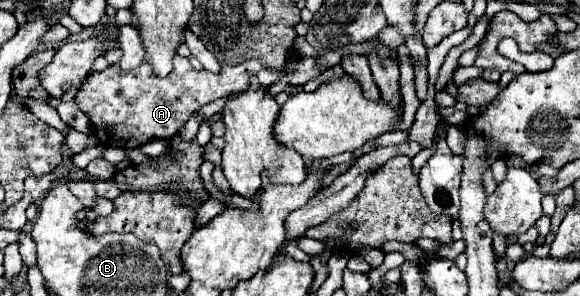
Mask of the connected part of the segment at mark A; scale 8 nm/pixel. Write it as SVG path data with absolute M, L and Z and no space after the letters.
M176 54L174 68L166 78L158 78L158 74L150 70L150 64L146 60L134 70L122 70L118 64L110 64L102 72L92 72L82 82L76 94L76 104L90 118L92 130L104 146L118 146L122 150L128 150L138 148L154 138L170 140L204 104L224 98L232 92L246 90L250 86L248 82L250 74L256 74L258 82L266 88L278 82L288 68L292 68L292 72L288 74L288 84L304 86L308 80L314 80L328 66L320 66L318 58L302 56L298 62L288 64L282 72L272 68L266 70L266 66L262 66L258 60L248 60L238 66L222 66L218 74L210 74L208 70L194 70L188 58Z

